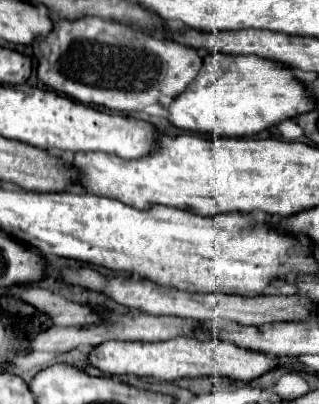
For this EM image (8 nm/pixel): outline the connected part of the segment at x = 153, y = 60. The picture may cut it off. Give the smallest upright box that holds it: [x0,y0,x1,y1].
[33,16,203,112]

